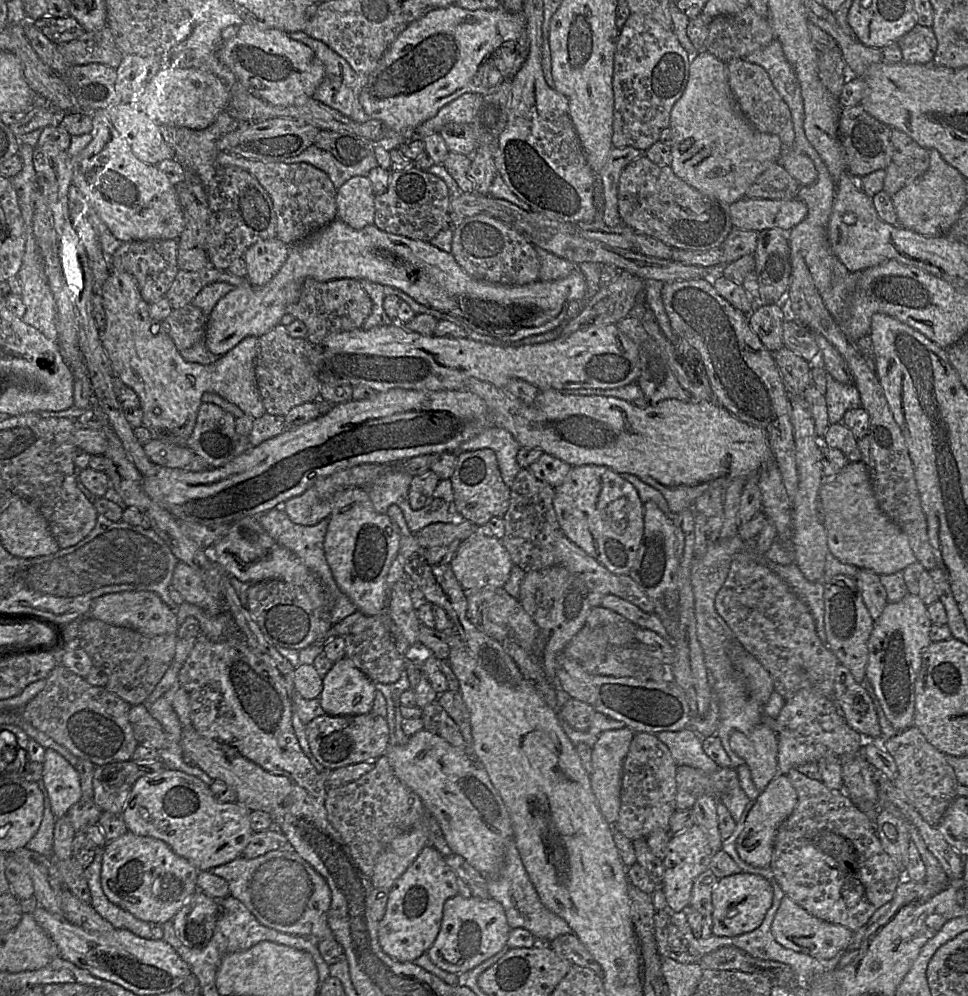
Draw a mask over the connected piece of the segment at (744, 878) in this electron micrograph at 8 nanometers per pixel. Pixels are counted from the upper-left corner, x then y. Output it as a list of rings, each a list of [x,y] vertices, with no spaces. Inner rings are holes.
[[[740,872],[719,879],[712,894],[713,929],[719,937],[735,937],[757,929],[773,903],[773,887],[760,875]]]

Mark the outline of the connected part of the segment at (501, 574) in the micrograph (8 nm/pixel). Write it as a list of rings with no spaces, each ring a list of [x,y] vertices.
[[[478,529],[476,535],[460,543],[457,554],[450,566],[458,582],[467,592],[495,589],[505,586],[510,578],[514,564],[501,540],[480,533],[480,529]]]

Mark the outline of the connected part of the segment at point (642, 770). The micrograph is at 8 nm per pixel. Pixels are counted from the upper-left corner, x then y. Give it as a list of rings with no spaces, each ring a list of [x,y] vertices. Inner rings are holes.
[[[636,733],[625,761],[622,802],[614,829],[631,841],[646,838],[658,829],[669,829],[670,820],[678,810],[677,769],[670,749],[655,735]]]

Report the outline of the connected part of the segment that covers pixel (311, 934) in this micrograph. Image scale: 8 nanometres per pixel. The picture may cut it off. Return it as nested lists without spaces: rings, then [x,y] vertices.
[[[290,842],[283,848],[269,851],[259,857],[247,859],[241,856],[209,871],[227,881],[230,895],[241,901],[262,925],[315,941],[333,937],[327,923],[327,913],[331,906],[330,888],[325,879],[294,851]]]

